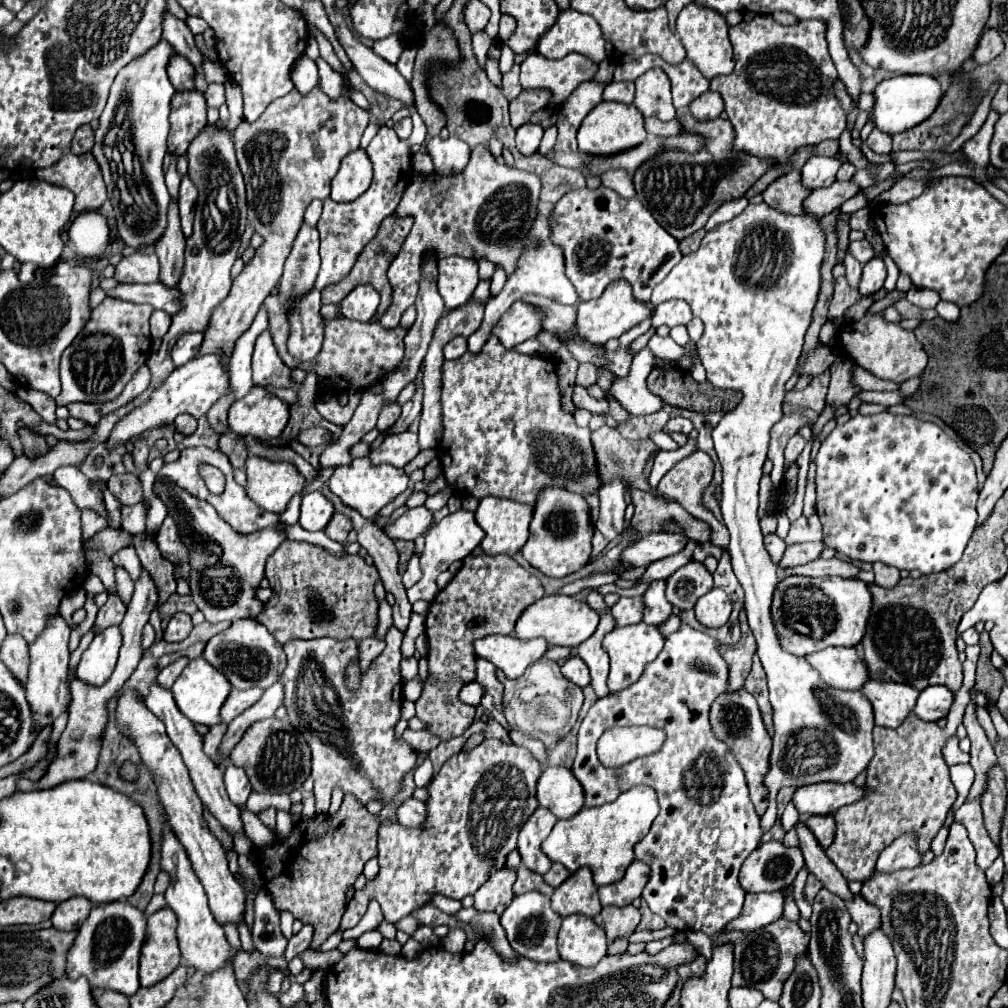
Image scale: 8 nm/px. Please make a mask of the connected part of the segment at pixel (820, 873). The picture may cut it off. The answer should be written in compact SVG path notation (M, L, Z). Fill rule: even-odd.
M800 820L796 824L796 834L800 840L800 850L804 854L806 860L806 868L824 884L824 888L828 888L832 894L840 896L842 900L852 900L852 892L848 888L848 880L844 880L844 876L840 876L840 872L836 872L836 864L832 864L832 860L828 860L828 856L824 856L824 848L820 848L820 844L816 844L816 836L812 836L812 832L808 832L804 820Z

